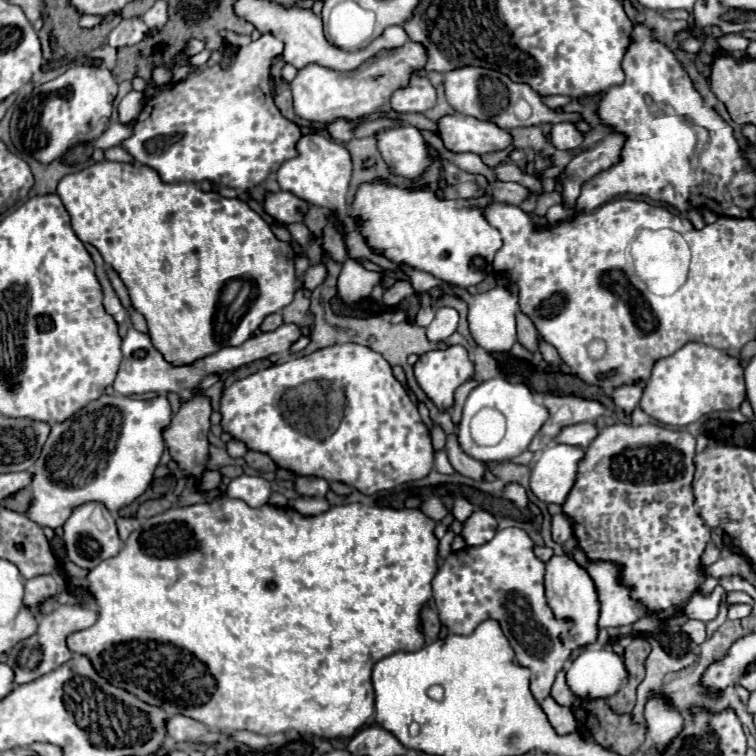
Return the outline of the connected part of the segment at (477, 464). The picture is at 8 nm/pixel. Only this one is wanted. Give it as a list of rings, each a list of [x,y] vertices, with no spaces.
[[[450,434],[446,438],[446,452],[448,452],[448,458],[450,458],[450,464],[454,466],[456,472],[460,472],[462,476],[468,476],[472,480],[484,480],[484,464],[480,460],[474,460],[470,456],[466,456],[460,446],[458,446],[458,440],[456,440],[456,434]]]

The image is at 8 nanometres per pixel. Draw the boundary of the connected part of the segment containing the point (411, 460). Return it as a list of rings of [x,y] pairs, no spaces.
[[[336,344],[336,346],[330,346],[330,348],[322,348],[322,350],[316,350],[308,356],[294,358],[286,364],[270,366],[270,368],[264,368],[256,374],[250,374],[246,378],[242,378],[242,380],[236,380],[234,384],[230,384],[224,390],[219,411],[222,415],[220,424],[222,424],[224,432],[228,432],[234,440],[240,440],[242,444],[246,444],[246,448],[268,454],[276,462],[276,466],[286,468],[286,470],[290,470],[298,476],[320,476],[320,478],[326,478],[328,482],[338,480],[338,482],[344,482],[344,484],[360,490],[362,494],[374,494],[374,492],[380,492],[380,490],[390,490],[390,488],[400,486],[404,482],[420,480],[420,478],[428,476],[428,472],[434,468],[432,440],[430,440],[430,434],[428,434],[428,430],[426,430],[426,426],[424,426],[424,422],[418,414],[416,404],[410,400],[406,388],[394,378],[390,364],[378,352],[372,352],[370,348],[360,346],[360,344]]]

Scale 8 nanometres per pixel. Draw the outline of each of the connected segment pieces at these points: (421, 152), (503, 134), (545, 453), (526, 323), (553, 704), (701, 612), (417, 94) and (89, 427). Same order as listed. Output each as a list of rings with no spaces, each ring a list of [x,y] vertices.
[[[392,126],[382,130],[376,140],[382,158],[392,166],[394,174],[416,180],[424,166],[430,164],[424,138],[414,126]]]
[[[460,112],[446,114],[436,120],[438,136],[450,152],[474,152],[486,154],[510,146],[512,138],[506,130],[500,130],[492,122],[478,120]]]
[[[552,444],[542,450],[540,458],[532,466],[530,476],[530,490],[534,496],[546,504],[564,504],[582,456],[582,448],[568,444]]]
[[[518,312],[516,320],[518,320],[518,338],[520,338],[520,344],[526,350],[530,350],[530,352],[538,352],[540,338],[538,338],[538,332],[536,332],[536,326],[532,324],[532,320],[528,316],[524,316],[522,312]]]
[[[552,696],[544,698],[540,706],[542,706],[544,714],[548,716],[550,726],[552,726],[558,734],[570,734],[570,732],[576,730],[576,720],[574,720],[574,714],[572,714],[570,708],[560,706]]]
[[[717,585],[710,596],[696,594],[682,610],[688,618],[696,618],[702,622],[710,622],[718,616],[718,606],[720,606],[721,597],[727,592],[720,585]]]
[[[412,76],[408,86],[398,88],[392,94],[390,104],[392,104],[392,110],[398,114],[410,114],[410,112],[424,114],[436,104],[436,90],[428,78]]]
[[[102,394],[92,404],[86,404],[80,412],[64,422],[52,424],[52,432],[42,448],[40,458],[34,464],[34,480],[30,484],[34,502],[30,506],[30,520],[40,526],[60,528],[68,516],[84,502],[102,502],[112,514],[142,496],[152,482],[154,470],[164,452],[162,430],[170,424],[172,408],[166,394],[154,398],[130,398],[122,394]]]

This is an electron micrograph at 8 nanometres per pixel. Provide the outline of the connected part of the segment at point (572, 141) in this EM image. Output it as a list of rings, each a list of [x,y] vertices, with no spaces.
[[[560,122],[560,124],[552,126],[550,142],[558,150],[574,150],[582,144],[582,134],[576,130],[576,126],[572,122]]]

